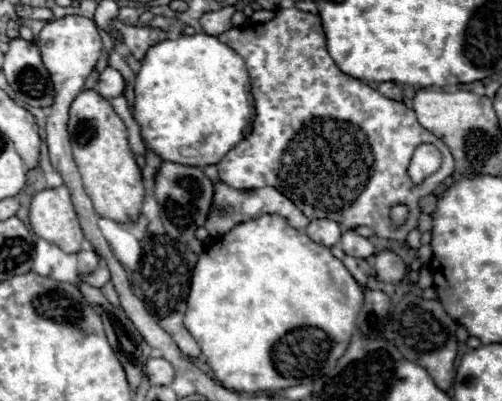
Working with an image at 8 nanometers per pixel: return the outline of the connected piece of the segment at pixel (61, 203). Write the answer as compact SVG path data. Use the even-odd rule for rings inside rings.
M66 186L46 188L34 194L30 204L30 226L42 240L56 244L62 252L78 252L84 234Z

